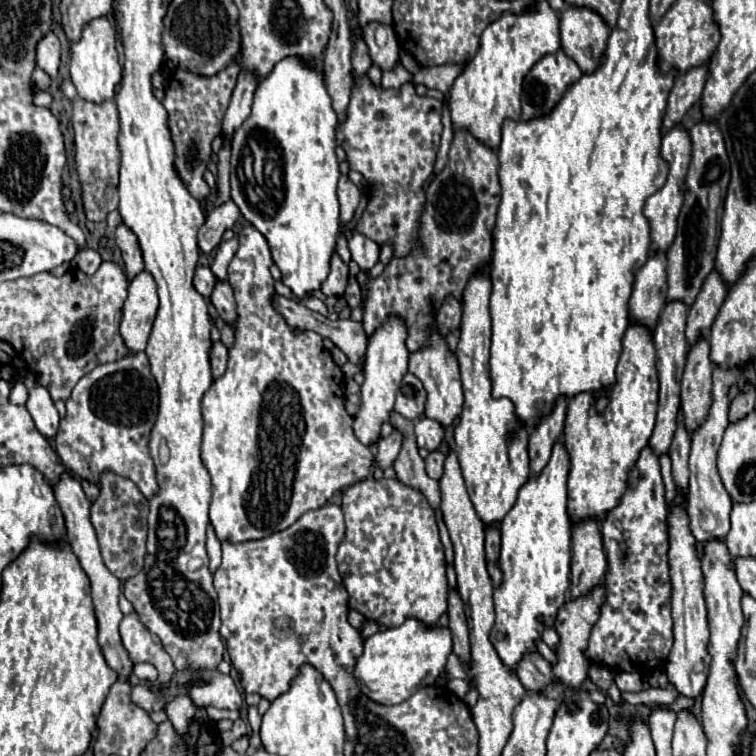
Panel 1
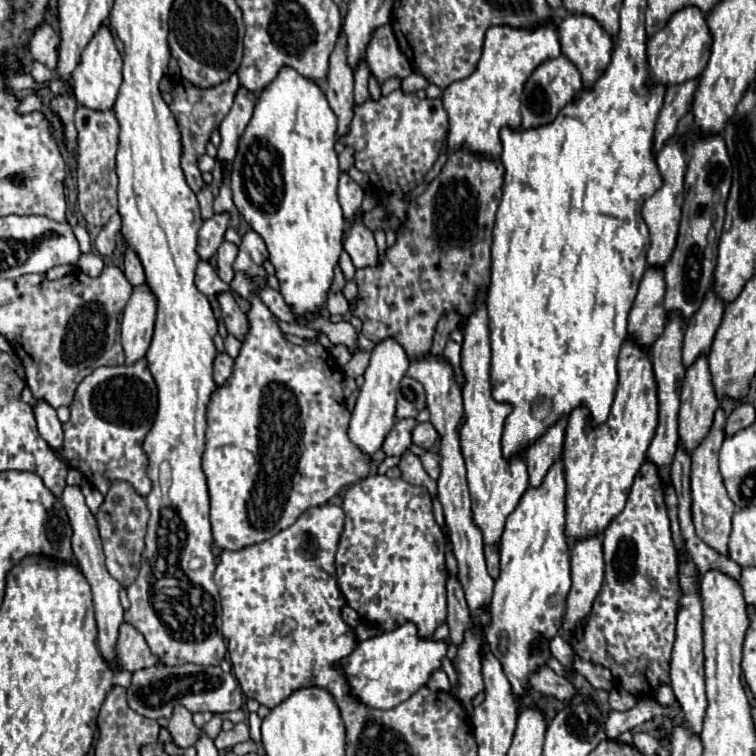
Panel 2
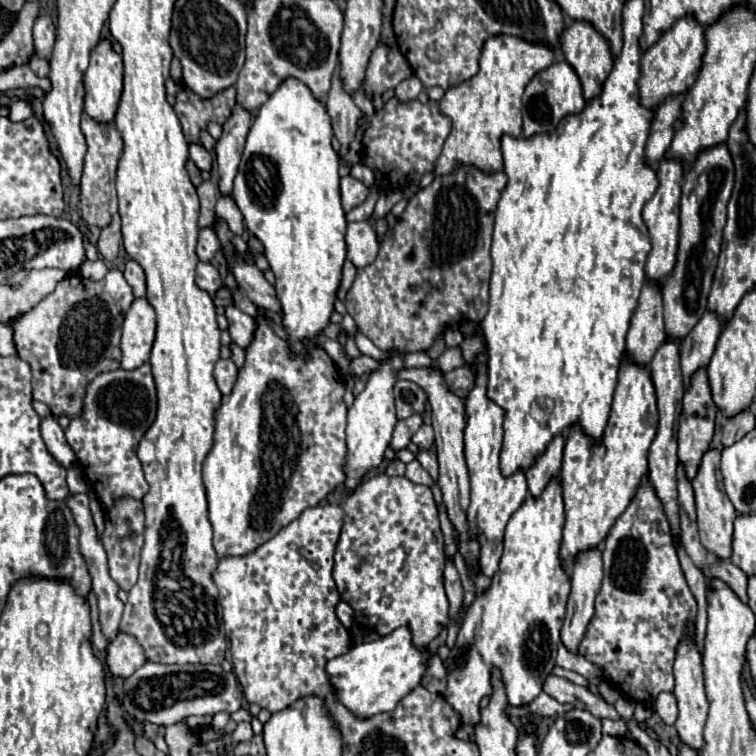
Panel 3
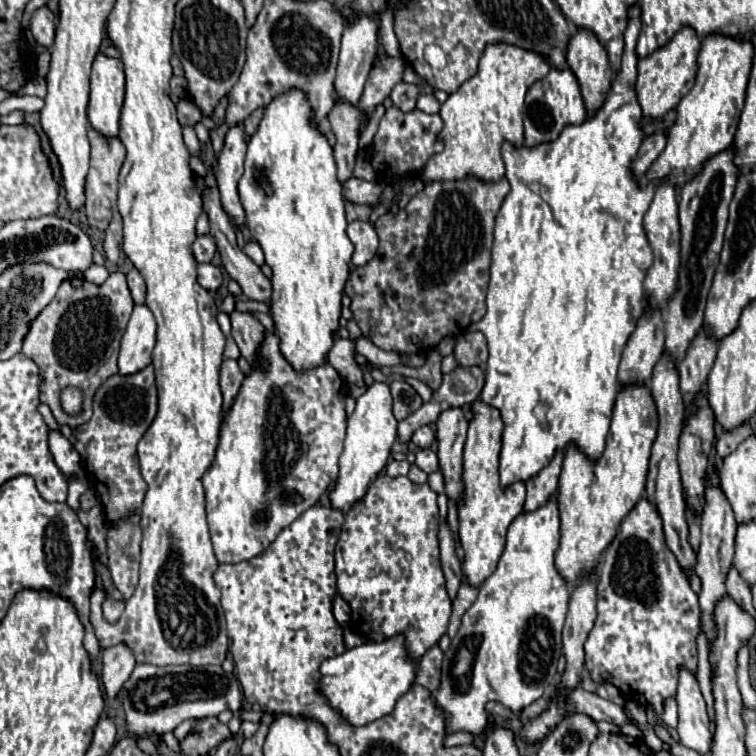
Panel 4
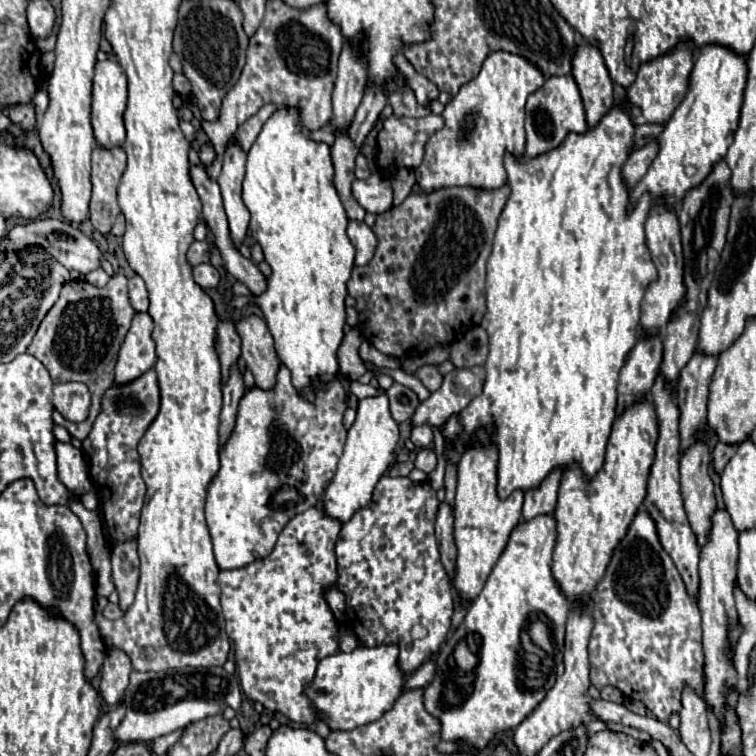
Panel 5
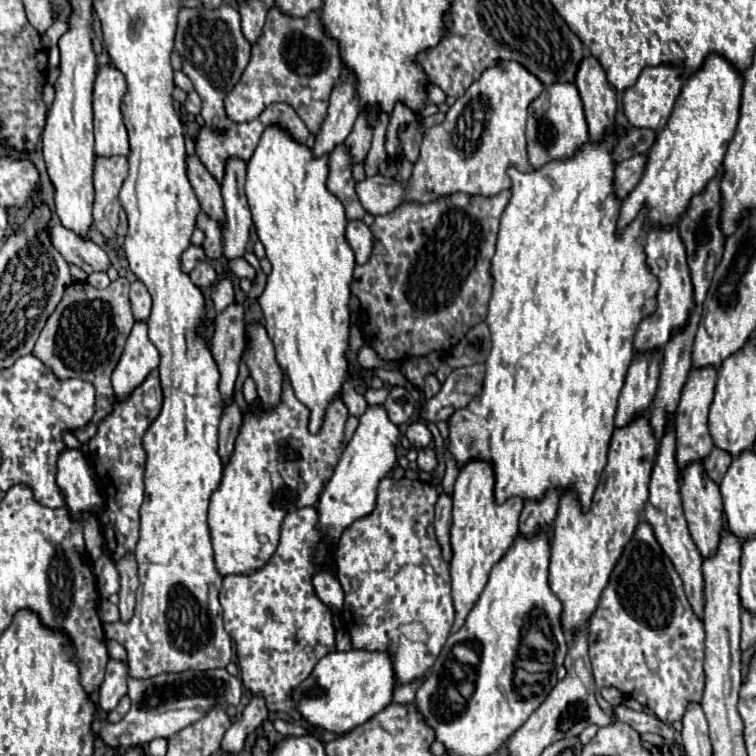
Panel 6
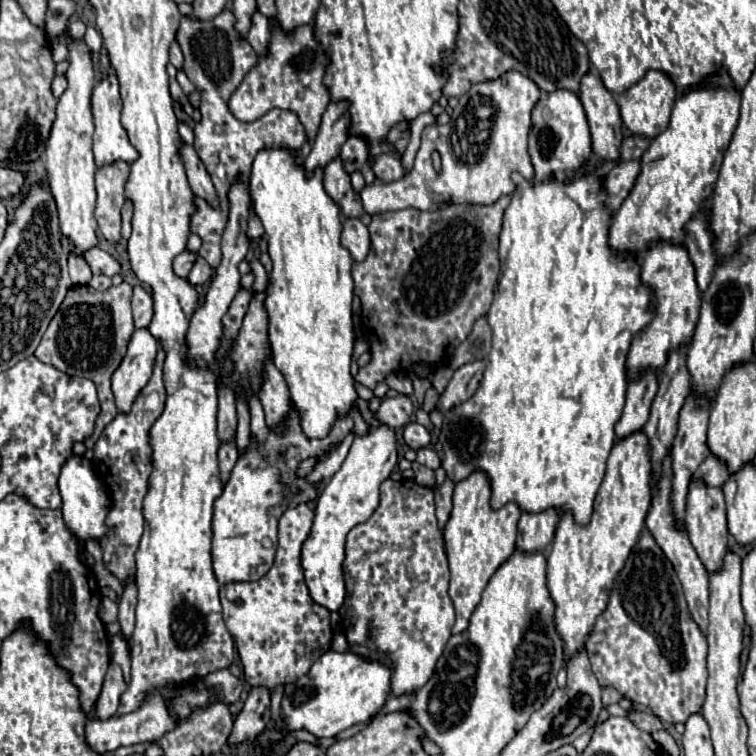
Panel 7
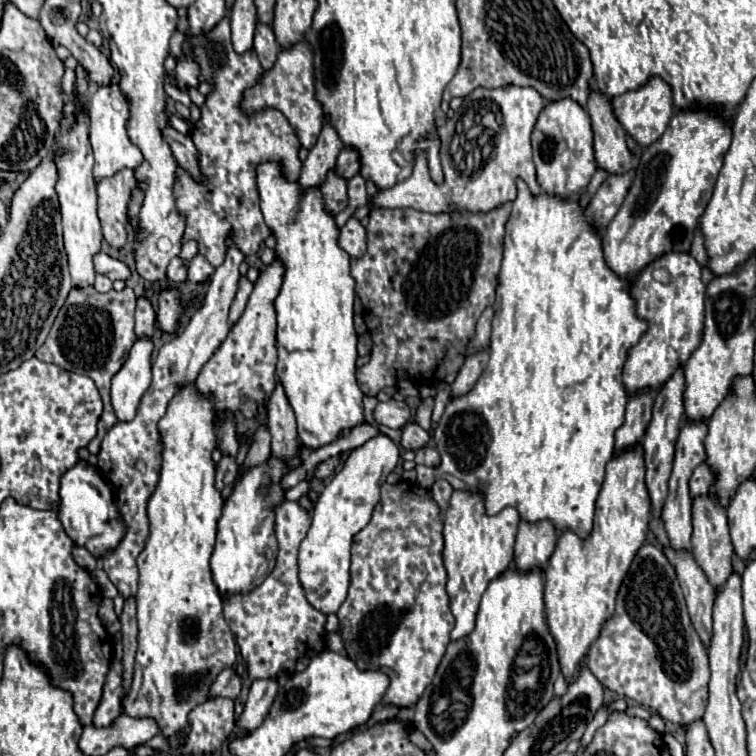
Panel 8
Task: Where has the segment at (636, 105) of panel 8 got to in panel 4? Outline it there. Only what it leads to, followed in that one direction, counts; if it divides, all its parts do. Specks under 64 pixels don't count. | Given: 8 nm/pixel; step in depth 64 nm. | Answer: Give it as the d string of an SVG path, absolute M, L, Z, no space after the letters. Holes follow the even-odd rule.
M682 28L666 46L662 46L654 54L638 62L638 76L634 90L638 104L642 106L644 118L664 118L692 90L698 50L700 50L700 38L696 36L696 32L692 28Z

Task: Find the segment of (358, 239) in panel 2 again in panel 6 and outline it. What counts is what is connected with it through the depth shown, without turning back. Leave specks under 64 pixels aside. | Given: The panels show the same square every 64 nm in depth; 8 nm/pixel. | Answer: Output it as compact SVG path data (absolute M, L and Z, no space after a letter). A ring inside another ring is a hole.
M350 220L346 224L346 242L354 250L356 264L364 264L370 258L374 238L372 238L370 228L362 220Z

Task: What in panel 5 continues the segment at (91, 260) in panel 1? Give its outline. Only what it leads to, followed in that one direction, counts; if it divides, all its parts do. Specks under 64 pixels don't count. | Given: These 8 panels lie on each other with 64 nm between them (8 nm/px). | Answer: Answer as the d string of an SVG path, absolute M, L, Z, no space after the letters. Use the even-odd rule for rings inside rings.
M98 268L98 270L92 270L92 272L88 272L86 274L86 282L90 282L90 284L94 284L94 286L98 286L98 288L102 288L104 284L108 284L108 274L102 270L102 268Z

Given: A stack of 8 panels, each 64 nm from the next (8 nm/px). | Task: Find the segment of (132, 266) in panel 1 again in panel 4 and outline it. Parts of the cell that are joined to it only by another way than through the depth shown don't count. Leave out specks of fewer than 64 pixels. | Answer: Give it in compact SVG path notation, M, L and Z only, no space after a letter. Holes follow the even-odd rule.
M132 268L126 278L128 278L128 288L134 298L134 304L146 304L146 284L144 284L140 272L136 268Z

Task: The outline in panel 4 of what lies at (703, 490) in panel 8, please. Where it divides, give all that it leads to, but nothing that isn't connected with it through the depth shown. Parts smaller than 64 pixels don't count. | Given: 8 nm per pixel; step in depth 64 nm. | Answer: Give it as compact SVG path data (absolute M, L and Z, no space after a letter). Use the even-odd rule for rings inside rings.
M742 424L742 426L736 428L734 432L724 432L724 434L718 438L718 442L716 442L716 456L722 460L724 456L728 456L728 452L734 452L736 446L738 446L742 440L746 440L750 434L752 434L750 424Z

